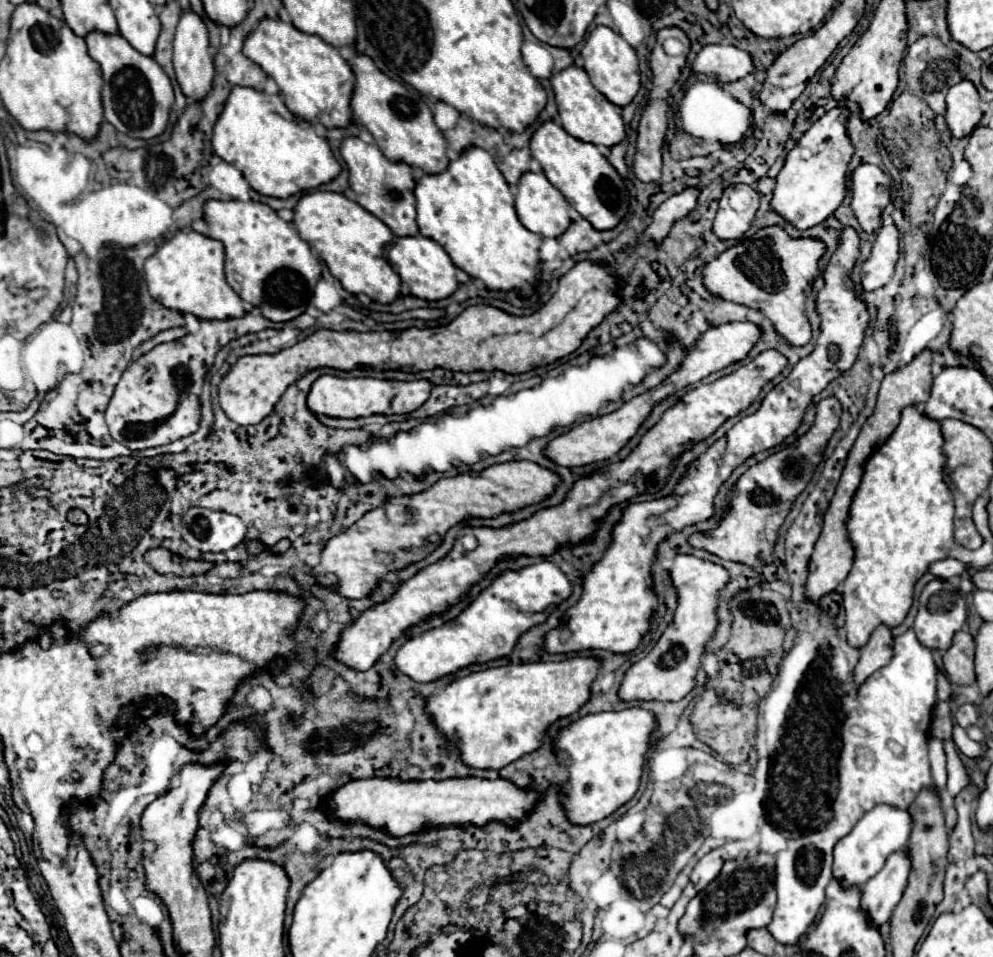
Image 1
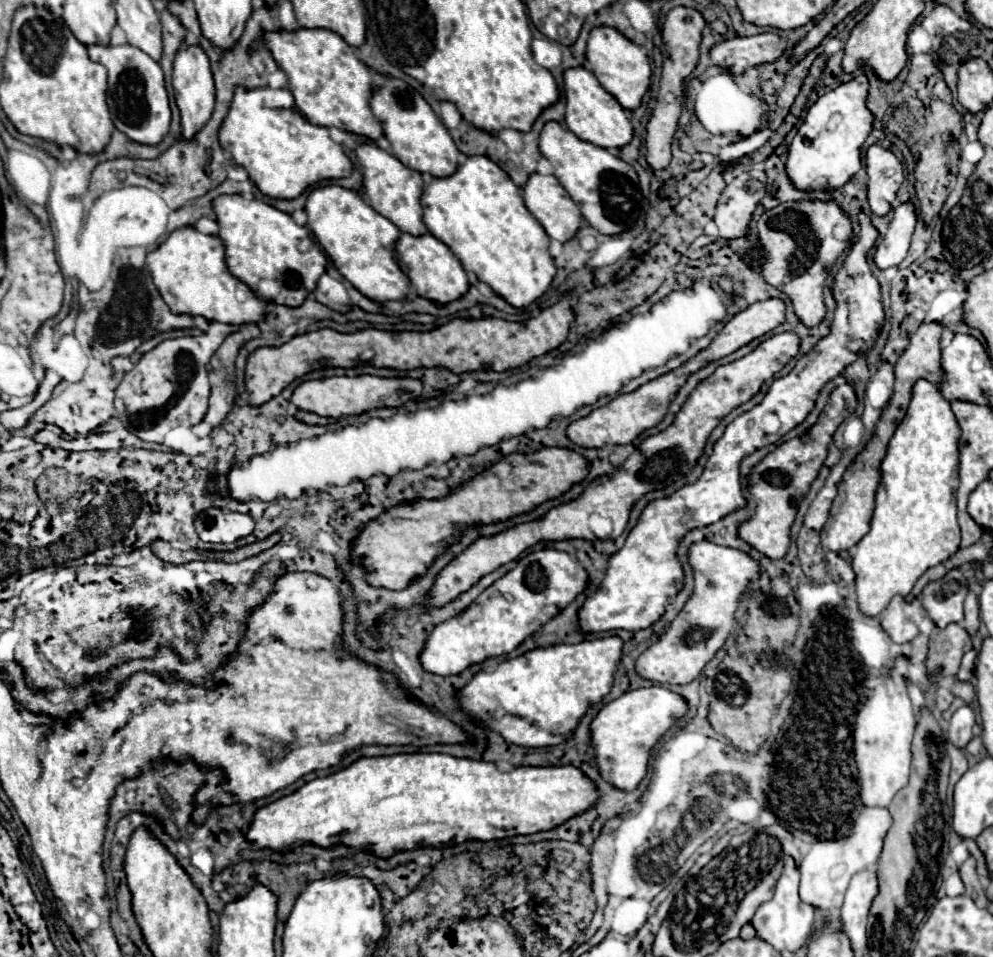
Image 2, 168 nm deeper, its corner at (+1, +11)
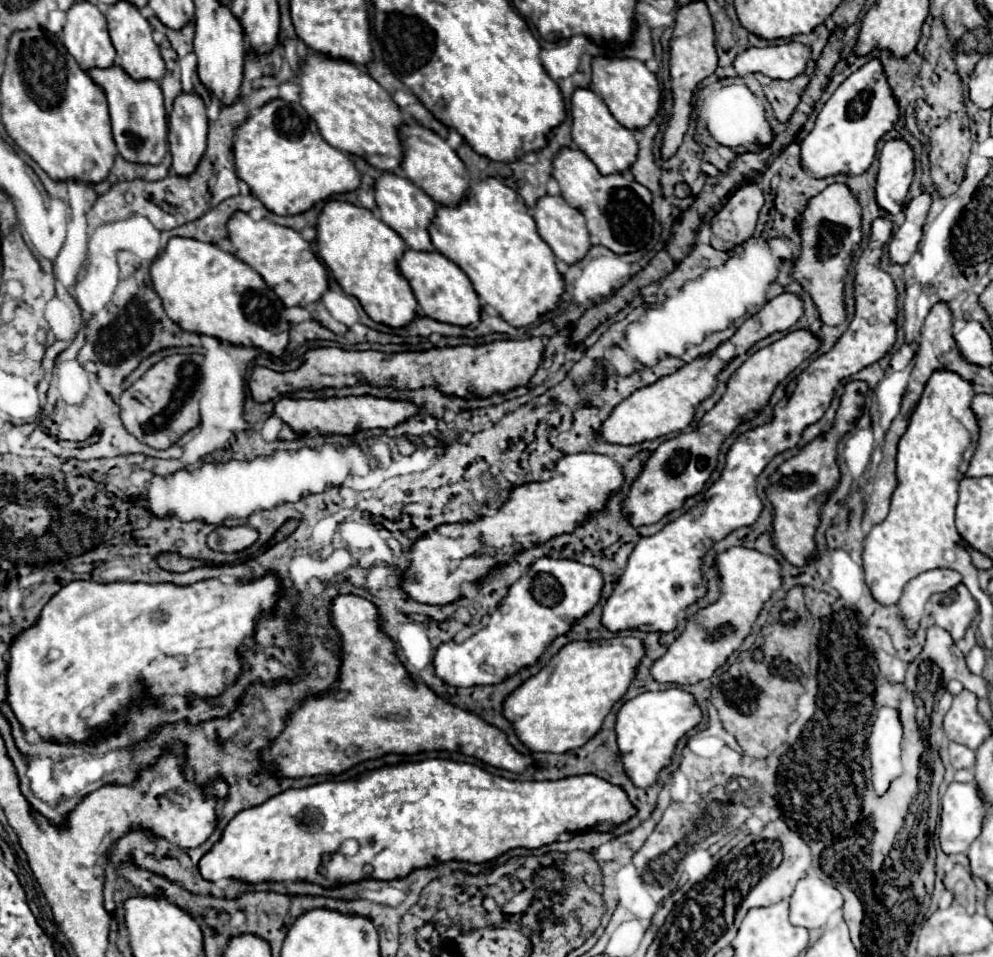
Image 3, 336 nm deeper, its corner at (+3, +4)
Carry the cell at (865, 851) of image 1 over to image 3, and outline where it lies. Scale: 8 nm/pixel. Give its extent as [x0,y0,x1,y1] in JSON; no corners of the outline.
[789,875,843,929]

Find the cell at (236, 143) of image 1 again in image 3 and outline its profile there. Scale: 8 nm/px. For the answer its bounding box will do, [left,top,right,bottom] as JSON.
[235,99,361,215]

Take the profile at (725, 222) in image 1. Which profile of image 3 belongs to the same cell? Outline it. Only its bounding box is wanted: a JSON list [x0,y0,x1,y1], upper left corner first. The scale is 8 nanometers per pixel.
[711,181,765,251]

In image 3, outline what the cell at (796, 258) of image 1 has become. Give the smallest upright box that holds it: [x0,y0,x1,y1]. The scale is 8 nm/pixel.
[791,183,863,325]

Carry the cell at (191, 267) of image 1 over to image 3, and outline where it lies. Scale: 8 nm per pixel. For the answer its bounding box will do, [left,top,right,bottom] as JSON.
[149,237,289,355]

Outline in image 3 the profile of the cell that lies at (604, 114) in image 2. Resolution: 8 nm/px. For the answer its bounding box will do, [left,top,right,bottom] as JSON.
[571,89,637,175]

